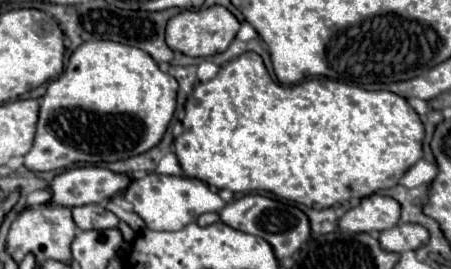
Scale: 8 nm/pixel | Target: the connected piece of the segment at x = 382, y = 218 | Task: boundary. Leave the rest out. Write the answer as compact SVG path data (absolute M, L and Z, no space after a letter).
M373 194L361 200L359 206L347 210L339 220L341 230L349 232L381 232L399 222L399 204L389 196Z

